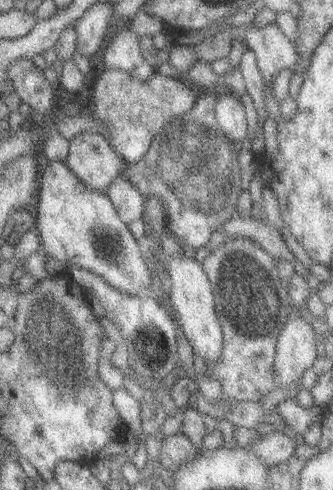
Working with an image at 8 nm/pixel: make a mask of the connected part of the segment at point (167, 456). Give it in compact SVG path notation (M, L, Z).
M182 434L175 436L169 436L169 438L158 439L161 444L159 444L159 454L157 454L157 463L163 467L163 470L171 472L172 470L177 470L181 464L193 460L195 456L199 456L199 450L193 447L193 444Z

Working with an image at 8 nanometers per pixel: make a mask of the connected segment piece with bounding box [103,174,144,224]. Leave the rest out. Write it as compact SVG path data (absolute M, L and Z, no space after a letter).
M121 174L112 180L103 194L109 198L113 209L117 211L119 220L125 224L131 224L135 218L142 216L144 198Z

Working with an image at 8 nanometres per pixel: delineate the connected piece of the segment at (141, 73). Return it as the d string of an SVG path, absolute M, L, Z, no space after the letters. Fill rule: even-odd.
M126 25L121 31L107 42L103 52L103 66L105 70L114 69L127 73L131 78L143 82L156 70L149 66L139 53L138 37Z

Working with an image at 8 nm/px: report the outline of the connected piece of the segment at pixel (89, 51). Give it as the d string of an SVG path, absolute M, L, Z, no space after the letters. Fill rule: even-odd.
M95 2L74 22L77 53L88 58L100 49L111 15L112 5L109 2Z

